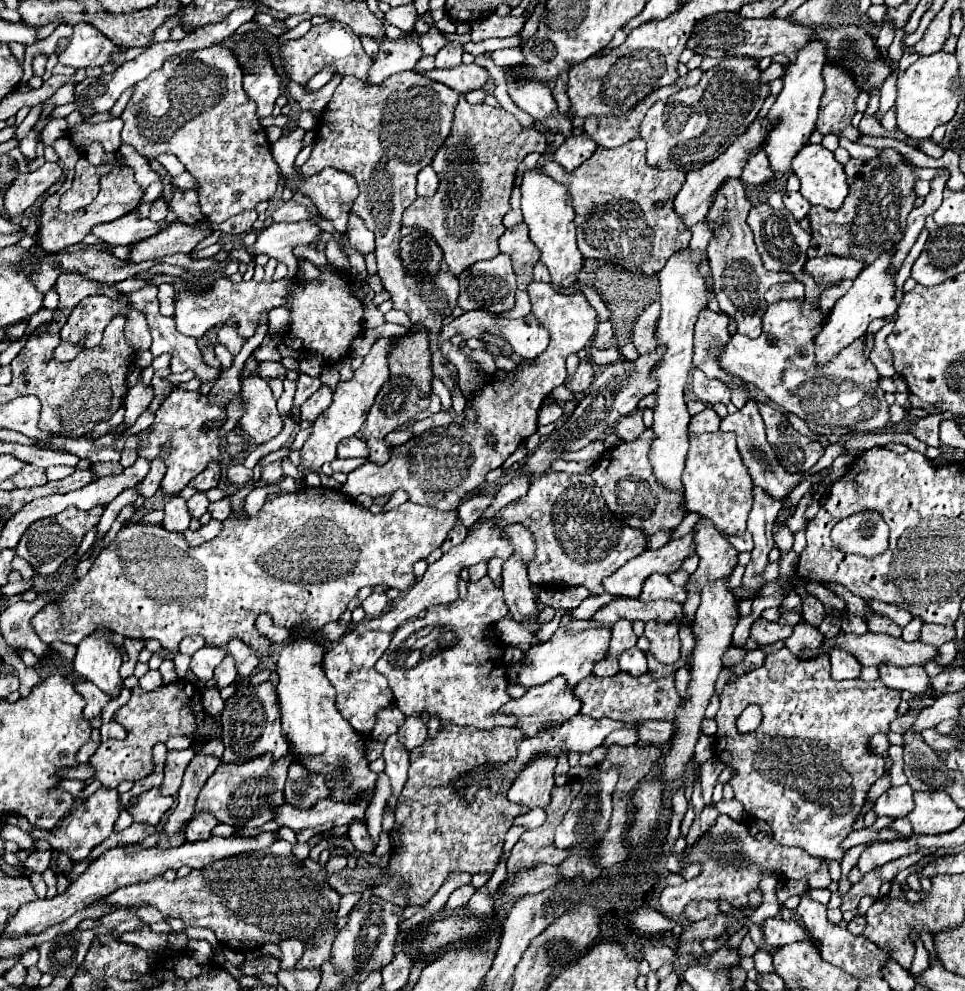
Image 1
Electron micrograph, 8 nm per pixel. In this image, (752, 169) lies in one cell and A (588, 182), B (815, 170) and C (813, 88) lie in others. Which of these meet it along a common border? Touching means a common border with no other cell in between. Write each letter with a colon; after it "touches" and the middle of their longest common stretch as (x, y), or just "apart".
A: apart
B: apart
C: touches (769, 165)

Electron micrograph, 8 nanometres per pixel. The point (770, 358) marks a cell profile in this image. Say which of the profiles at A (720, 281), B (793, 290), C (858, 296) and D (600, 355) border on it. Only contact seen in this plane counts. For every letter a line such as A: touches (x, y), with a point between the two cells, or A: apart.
A: touches (763, 317)
B: touches (788, 300)
C: touches (837, 353)
D: apart

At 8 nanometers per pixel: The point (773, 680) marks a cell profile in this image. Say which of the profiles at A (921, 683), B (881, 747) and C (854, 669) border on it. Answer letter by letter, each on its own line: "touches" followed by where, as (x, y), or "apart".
A: touches (889, 686)
B: touches (869, 742)
C: touches (836, 678)

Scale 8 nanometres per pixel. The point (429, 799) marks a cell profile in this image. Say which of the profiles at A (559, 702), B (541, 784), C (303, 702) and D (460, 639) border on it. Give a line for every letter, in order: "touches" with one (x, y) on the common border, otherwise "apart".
A: touches (519, 730)
B: touches (515, 803)
C: apart
D: touches (477, 728)

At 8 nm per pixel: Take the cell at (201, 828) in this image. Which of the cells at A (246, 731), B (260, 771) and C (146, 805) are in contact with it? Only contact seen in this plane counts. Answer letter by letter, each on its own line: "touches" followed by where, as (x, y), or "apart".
A: apart
B: touches (210, 813)
C: apart

